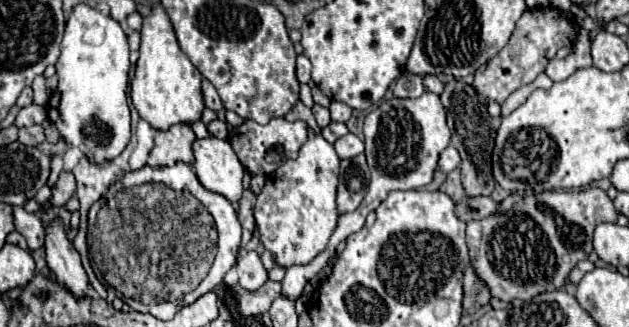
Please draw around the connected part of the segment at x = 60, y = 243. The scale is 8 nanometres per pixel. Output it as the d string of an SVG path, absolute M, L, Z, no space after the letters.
M54 220L46 228L46 262L60 284L64 284L72 296L82 298L88 294L88 276L80 264L80 256L66 238L60 220Z

